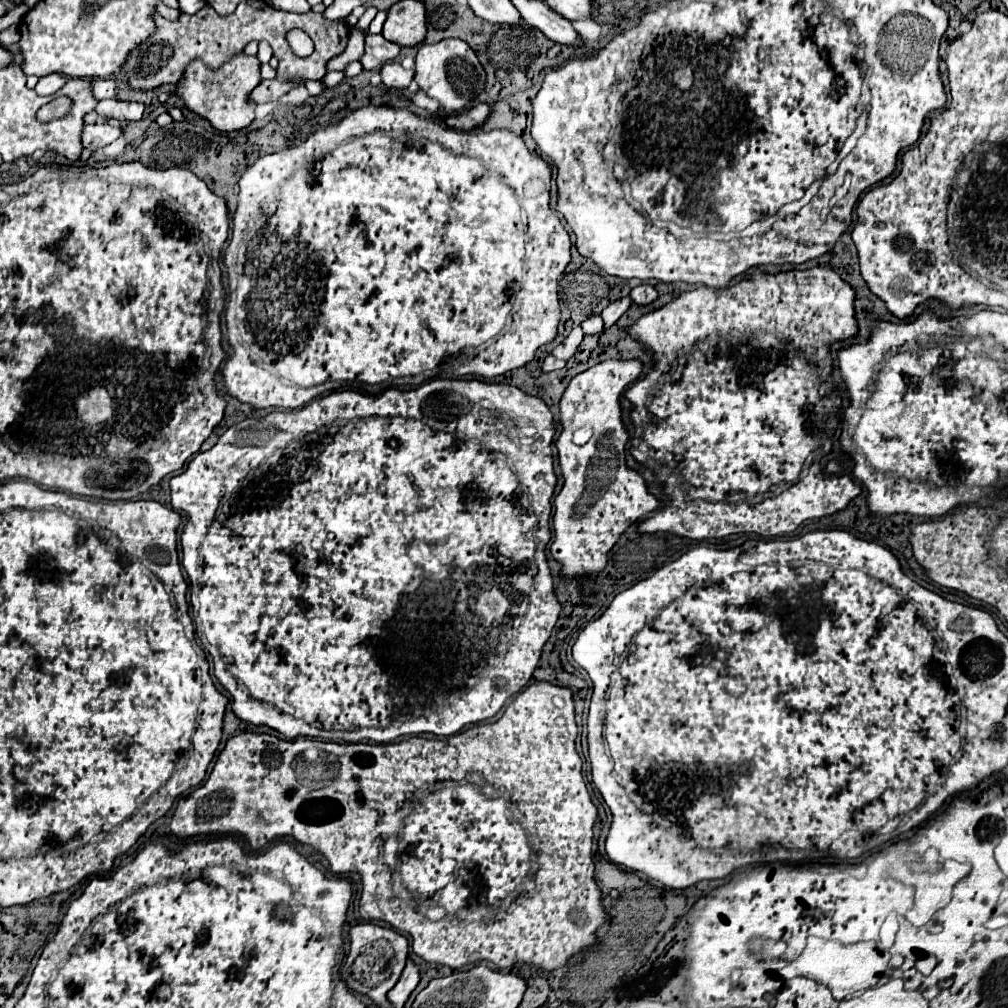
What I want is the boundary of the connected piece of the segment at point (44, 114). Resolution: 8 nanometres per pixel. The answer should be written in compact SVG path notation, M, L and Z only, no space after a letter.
M53 98L49 104L45 104L39 112L37 112L37 118L41 122L49 122L49 120L55 120L55 118L63 118L71 108L71 100L69 98Z

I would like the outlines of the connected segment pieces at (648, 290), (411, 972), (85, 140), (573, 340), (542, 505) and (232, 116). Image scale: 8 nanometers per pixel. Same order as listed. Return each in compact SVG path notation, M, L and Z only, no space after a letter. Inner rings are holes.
M641 284L631 290L631 300L637 304L651 304L655 298L657 298L657 292L649 284Z
M409 958L409 960L407 960L407 966L405 966L401 978L399 978L399 982L395 984L393 990L389 990L389 1000L391 1000L391 996L411 996L411 992L413 992L413 990L417 988L417 984L419 984L419 980L421 980L419 968L417 968L415 962Z
M97 122L93 126L83 128L81 144L83 144L83 148L95 152L97 148L105 148L119 136L121 136L121 128L115 122Z
M575 326L575 328L569 332L569 336L567 336L551 354L553 354L555 358L569 360L569 358L575 354L575 350L579 348L581 340L583 340L583 330L581 330L581 326Z
M431 380L415 390L387 388L379 396L367 396L355 390L333 392L311 400L305 408L297 412L271 412L249 428L245 428L245 422L233 424L231 428L227 428L227 432L217 440L217 444L211 450L197 454L185 468L185 472L171 478L169 482L171 506L183 512L185 516L185 526L181 532L181 550L183 550L183 568L187 570L191 582L195 582L195 584L190 583L191 592L195 592L199 598L199 609L193 616L196 635L213 658L215 678L231 694L233 700L231 708L235 716L253 726L267 726L271 730L277 730L289 740L307 736L331 742L347 740L347 742L377 742L377 744L419 734L451 736L453 732L459 732L463 726L479 724L487 718L493 718L509 702L509 698L529 682L541 658L543 646L549 640L551 630L561 612L561 604L555 596L553 574L545 556L545 546L551 538L549 532L551 496L557 486L557 474L553 470L553 452L551 452L555 430L557 428L549 406L541 398L529 396L511 384L487 384L479 380ZM309 724L321 724L321 728L337 728L353 732L319 730Z
M241 52L221 64L217 70L211 70L201 60L193 60L185 70L185 76L181 76L181 80L175 84L175 88L169 94L161 94L159 100L167 102L171 94L177 94L185 102L185 108L205 118L213 128L231 132L249 126L255 118L255 104L249 100L249 92L253 92L257 84L261 84L261 62L257 60L257 56L245 56Z

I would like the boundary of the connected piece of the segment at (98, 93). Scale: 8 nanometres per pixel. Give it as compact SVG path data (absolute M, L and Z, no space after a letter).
M97 79L93 81L92 92L99 99L113 99L116 95L117 83L114 79Z

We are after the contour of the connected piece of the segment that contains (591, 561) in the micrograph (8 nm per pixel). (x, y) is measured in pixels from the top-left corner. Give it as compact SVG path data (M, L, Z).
M605 360L571 380L563 398L561 398L561 426L563 432L557 438L555 446L559 450L559 464L565 478L561 492L555 496L555 514L552 526L555 526L555 540L550 545L552 557L563 566L561 576L573 578L581 572L599 572L607 564L607 552L619 540L619 536L635 524L635 520L653 512L659 506L659 500L653 498L647 490L647 484L641 474L629 470L623 462L623 446L627 444L627 430L621 420L621 394L637 380L641 374L639 360Z

